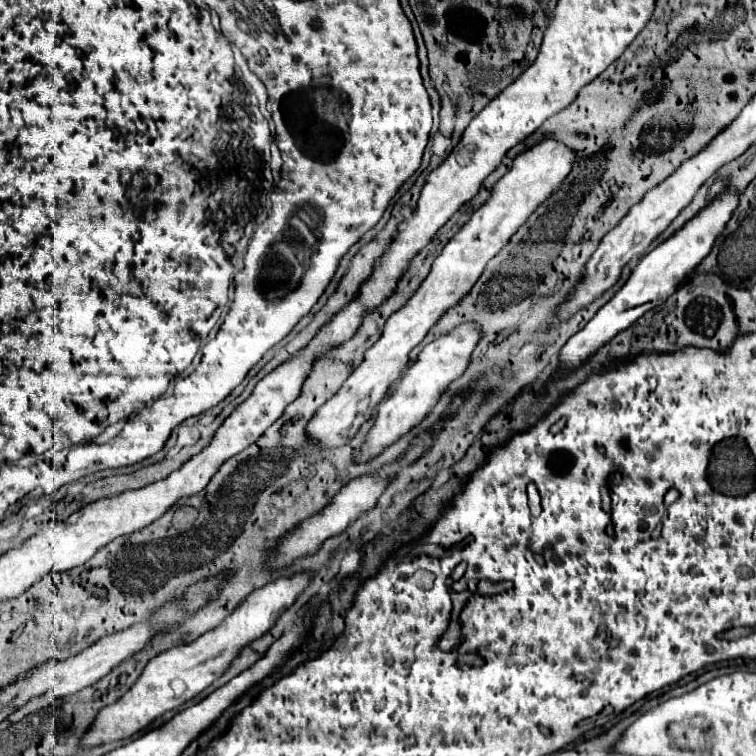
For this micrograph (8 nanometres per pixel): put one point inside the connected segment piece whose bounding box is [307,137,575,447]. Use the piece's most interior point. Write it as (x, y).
(534, 174)

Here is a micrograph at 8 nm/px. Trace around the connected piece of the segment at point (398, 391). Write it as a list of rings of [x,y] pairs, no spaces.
[[[463,323],[457,329],[453,329],[449,335],[435,339],[433,343],[429,343],[417,357],[417,361],[403,373],[401,381],[397,383],[395,391],[389,395],[389,399],[385,399],[379,405],[379,413],[377,413],[377,421],[373,425],[373,429],[369,431],[369,437],[363,445],[363,451],[359,455],[361,461],[367,461],[375,455],[379,455],[387,445],[395,443],[401,435],[409,433],[437,403],[439,395],[449,387],[449,383],[453,383],[469,365],[469,357],[473,347],[479,341],[479,329],[475,323]]]

